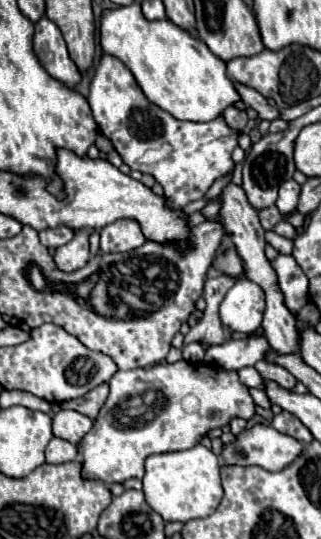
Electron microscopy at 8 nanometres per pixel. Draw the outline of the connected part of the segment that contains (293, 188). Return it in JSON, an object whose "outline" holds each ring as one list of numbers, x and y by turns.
{"outline":[[287,180,287,182,283,182,283,186,279,186,277,208,281,214,289,214,291,210,295,210,297,200,299,200,299,192,301,192,301,186,295,180]]}

